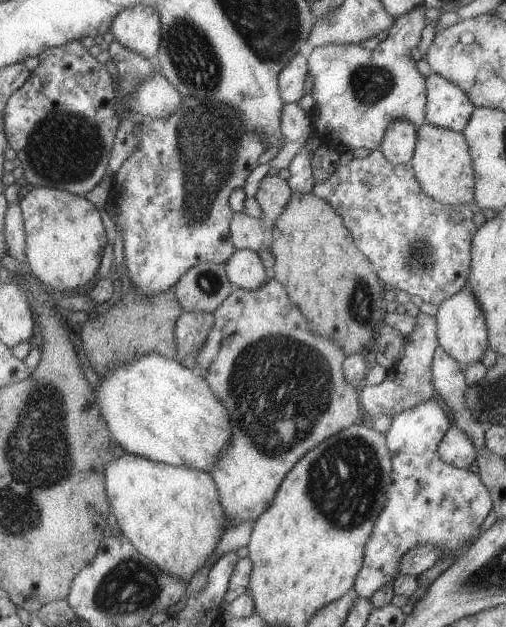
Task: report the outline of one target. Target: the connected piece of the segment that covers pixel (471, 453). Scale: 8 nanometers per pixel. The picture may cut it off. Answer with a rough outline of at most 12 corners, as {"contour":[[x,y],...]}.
{"contour":[[452,424],[441,439],[440,457],[469,469],[477,449],[464,430]]}

